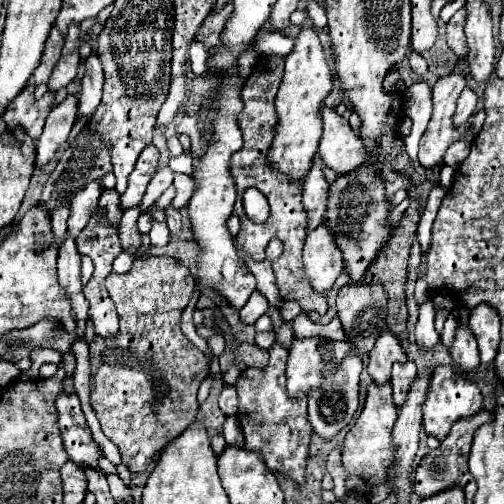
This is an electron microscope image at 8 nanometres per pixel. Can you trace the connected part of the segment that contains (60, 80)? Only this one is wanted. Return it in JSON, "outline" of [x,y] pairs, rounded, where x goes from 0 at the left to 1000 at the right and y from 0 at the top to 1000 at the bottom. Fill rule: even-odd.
{"outline":[[[143,46],[135,54],[135,65],[131,65],[131,85],[127,85],[127,97],[123,97],[123,113],[103,141],[95,173],[103,181],[135,173],[135,165],[151,153],[155,125],[159,125],[159,54],[151,46]]]}

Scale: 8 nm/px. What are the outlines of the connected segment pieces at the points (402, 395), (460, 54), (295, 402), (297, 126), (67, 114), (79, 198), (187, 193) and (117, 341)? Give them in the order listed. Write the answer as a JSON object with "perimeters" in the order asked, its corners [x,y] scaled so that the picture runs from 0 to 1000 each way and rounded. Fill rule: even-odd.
{"perimeters":[[[[806,716],[806,720],[782,720],[778,728],[778,768],[782,768],[782,800],[798,804],[798,796],[806,792],[806,776],[817,760],[825,744],[825,720],[821,716]]],[[[913,18],[897,30],[897,38],[885,50],[889,93],[905,105],[909,117],[925,117],[925,109],[929,109],[929,85],[925,85],[925,69],[921,69],[921,42],[925,42],[925,18]]],[[[544,681],[536,692],[536,716],[524,732],[492,728],[468,756],[472,776],[472,839],[480,847],[488,891],[516,895],[532,927],[583,950],[587,962],[603,958],[607,915],[615,907],[611,883],[619,847],[607,831],[607,784],[591,780],[575,788],[567,780],[567,712],[571,696],[556,681]]],[[[599,54],[583,81],[583,97],[567,113],[567,141],[548,188],[548,220],[556,244],[548,252],[544,284],[532,300],[532,315],[544,327],[544,335],[571,343],[579,355],[603,359],[603,347],[615,339],[615,323],[639,272],[635,216],[659,181],[659,157],[663,149],[647,121],[627,58]]],[[[135,188],[123,204],[103,212],[87,260],[75,276],[75,304],[71,304],[71,331],[87,331],[107,304],[131,284],[139,256],[155,232],[155,192]]],[[[198,359],[175,363],[163,379],[151,379],[139,403],[139,431],[135,431],[135,466],[155,466],[163,450],[179,438],[179,427],[194,415],[194,395],[202,387],[206,371]]],[[[349,347],[345,351],[345,371],[349,371],[349,391],[345,391],[341,407],[349,415],[369,411],[377,391],[381,391],[381,383],[389,379],[389,359],[381,351],[373,351],[373,347]]],[[[274,510],[258,542],[218,542],[210,573],[234,609],[238,657],[218,673],[187,669],[179,681],[179,804],[194,823],[206,863],[234,887],[254,935],[286,938],[302,919],[302,907],[385,835],[393,819],[393,768],[417,744],[417,712],[357,657],[357,625],[389,577],[389,562],[373,530],[341,510]],[[313,780],[337,780],[345,784],[345,796],[329,784],[306,812],[306,784]]]]}

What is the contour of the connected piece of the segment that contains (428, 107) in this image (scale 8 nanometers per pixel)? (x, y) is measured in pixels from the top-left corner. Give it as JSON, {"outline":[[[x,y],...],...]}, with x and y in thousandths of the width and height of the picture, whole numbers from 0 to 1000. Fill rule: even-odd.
{"outline":[[[833,157],[829,165],[813,169],[798,185],[798,196],[802,196],[802,224],[817,240],[817,260],[802,276],[802,288],[806,288],[810,308],[817,315],[825,315],[829,280],[833,280],[837,264],[845,260],[845,248],[849,248],[849,240],[857,232],[857,177],[853,177],[845,157]]]}

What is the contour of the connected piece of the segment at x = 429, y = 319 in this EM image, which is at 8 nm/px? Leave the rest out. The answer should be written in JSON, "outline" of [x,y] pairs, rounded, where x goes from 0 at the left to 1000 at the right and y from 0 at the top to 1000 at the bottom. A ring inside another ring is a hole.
{"outline":[[[861,601],[833,605],[833,629],[825,641],[825,681],[837,692],[857,692],[873,677],[873,665],[861,653],[861,617],[865,617]]]}

